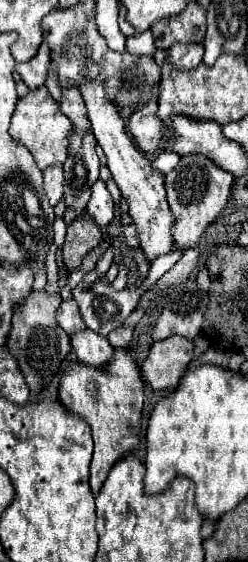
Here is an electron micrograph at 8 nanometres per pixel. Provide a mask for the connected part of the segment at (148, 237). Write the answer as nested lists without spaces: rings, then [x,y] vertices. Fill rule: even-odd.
[[[96,77],[96,79],[84,79],[84,83],[78,87],[86,109],[88,109],[88,121],[92,123],[92,131],[94,137],[98,141],[98,145],[104,149],[106,155],[106,165],[116,181],[116,185],[120,187],[122,195],[130,201],[130,215],[138,227],[138,237],[140,237],[140,247],[146,255],[148,261],[154,261],[156,257],[170,253],[174,249],[174,241],[172,241],[172,233],[170,233],[170,225],[172,225],[172,213],[168,209],[166,203],[166,191],[164,191],[164,175],[162,173],[152,173],[150,161],[146,159],[146,155],[142,151],[138,151],[138,147],[132,143],[132,139],[126,135],[124,129],[124,121],[118,115],[118,109],[114,103],[108,101],[106,91],[104,91],[104,79]]]

